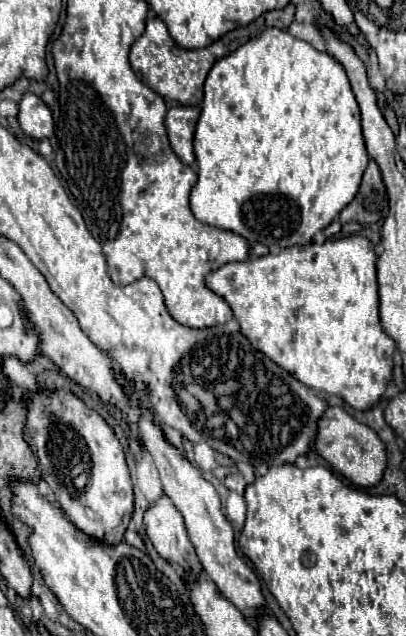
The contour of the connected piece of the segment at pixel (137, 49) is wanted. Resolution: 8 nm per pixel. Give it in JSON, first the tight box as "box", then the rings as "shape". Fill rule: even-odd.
{"box":[129,19,261,105],"shape":[[[149,19],[147,27],[143,31],[143,35],[133,43],[131,51],[129,51],[129,61],[131,61],[131,69],[135,71],[135,65],[139,69],[141,81],[151,87],[157,95],[161,95],[167,101],[177,101],[181,105],[201,105],[203,103],[203,83],[207,79],[207,73],[211,71],[213,63],[217,59],[221,59],[223,55],[231,53],[235,49],[235,45],[239,45],[239,39],[249,39],[253,37],[257,31],[261,31],[261,23],[253,23],[245,29],[237,29],[231,31],[229,35],[217,39],[215,43],[211,43],[209,47],[203,49],[195,49],[195,51],[185,51],[181,49],[169,35],[165,23],[161,19]]]}

